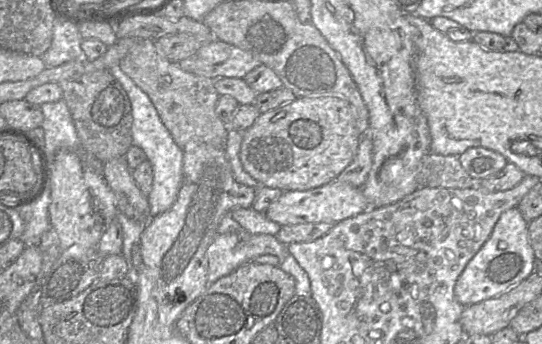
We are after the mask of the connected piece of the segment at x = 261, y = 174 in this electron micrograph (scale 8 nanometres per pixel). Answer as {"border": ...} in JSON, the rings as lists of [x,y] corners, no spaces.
{"border":[[[325,96],[317,98],[297,97],[296,100],[284,104],[274,110],[260,114],[255,123],[243,133],[243,142],[240,150],[240,160],[244,170],[257,180],[262,186],[278,188],[284,191],[310,190],[329,184],[337,179],[343,170],[353,161],[363,135],[360,134],[355,117],[349,103],[339,96]]]}

